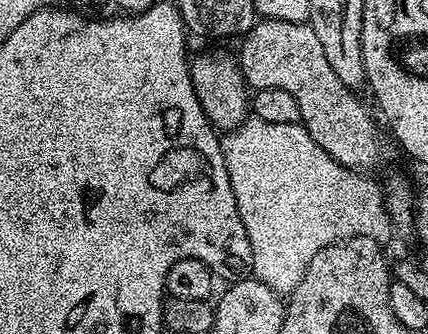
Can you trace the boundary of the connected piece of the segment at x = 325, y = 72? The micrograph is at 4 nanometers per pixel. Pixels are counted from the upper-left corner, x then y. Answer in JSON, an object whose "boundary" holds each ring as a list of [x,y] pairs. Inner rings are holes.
{"boundary":[[[260,18],[255,21],[255,24],[242,36],[240,41],[242,42],[238,61],[247,87],[252,90],[257,88],[290,90],[290,94],[294,94],[294,98],[298,102],[300,123],[304,125],[310,138],[314,138],[314,142],[318,142],[318,146],[322,146],[322,150],[326,150],[326,154],[330,154],[330,158],[334,158],[342,166],[357,170],[369,170],[368,168],[374,167],[383,158],[384,140],[380,137],[379,130],[376,129],[377,117],[374,115],[373,109],[371,107],[368,109],[356,97],[359,95],[353,89],[347,88],[342,82],[342,78],[338,78],[338,74],[334,74],[330,62],[326,62],[326,54],[322,51],[322,42],[318,42],[318,34],[314,34],[311,24],[307,22],[295,24],[294,22],[278,22]]]}

